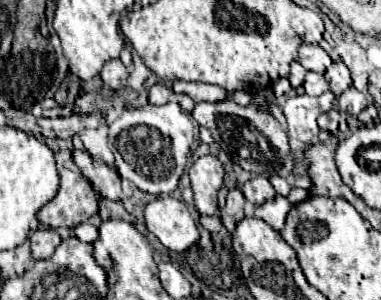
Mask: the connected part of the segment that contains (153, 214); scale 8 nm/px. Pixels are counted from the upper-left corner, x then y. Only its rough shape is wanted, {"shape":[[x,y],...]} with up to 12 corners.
{"shape":[[164,195],[144,207],[148,231],[170,251],[200,239],[182,199]]}

